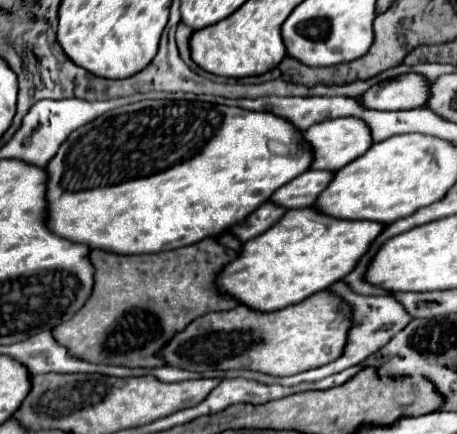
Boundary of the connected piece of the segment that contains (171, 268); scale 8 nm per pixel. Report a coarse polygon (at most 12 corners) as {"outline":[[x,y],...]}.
{"outline":[[217,238],[151,256],[89,252],[87,304],[51,330],[93,364],[155,368],[215,288]]}

